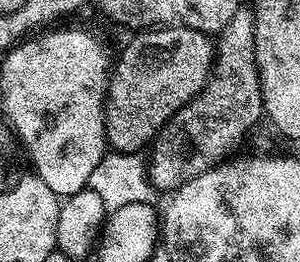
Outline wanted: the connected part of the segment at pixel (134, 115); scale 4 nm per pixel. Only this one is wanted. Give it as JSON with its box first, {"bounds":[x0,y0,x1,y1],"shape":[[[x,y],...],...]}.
{"bounds":[105,25,216,153],"shape":[[[185,25],[145,28],[132,37],[135,38],[120,51],[119,57],[117,53],[114,58],[105,106],[107,144],[112,150],[125,153],[135,153],[150,146],[168,119],[181,111],[181,107],[189,104],[207,86],[211,67],[215,64],[216,42],[207,33],[189,29]]]}

